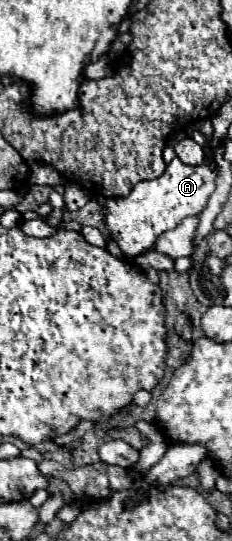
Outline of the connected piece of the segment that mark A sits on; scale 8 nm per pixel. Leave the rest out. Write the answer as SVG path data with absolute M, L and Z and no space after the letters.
M174 158L160 178L138 182L126 198L104 198L98 196L98 204L104 210L104 224L120 250L134 258L154 248L156 238L168 230L174 230L186 216L196 216L204 210L210 194L216 188L216 174L208 162L200 166L186 166L180 158Z

